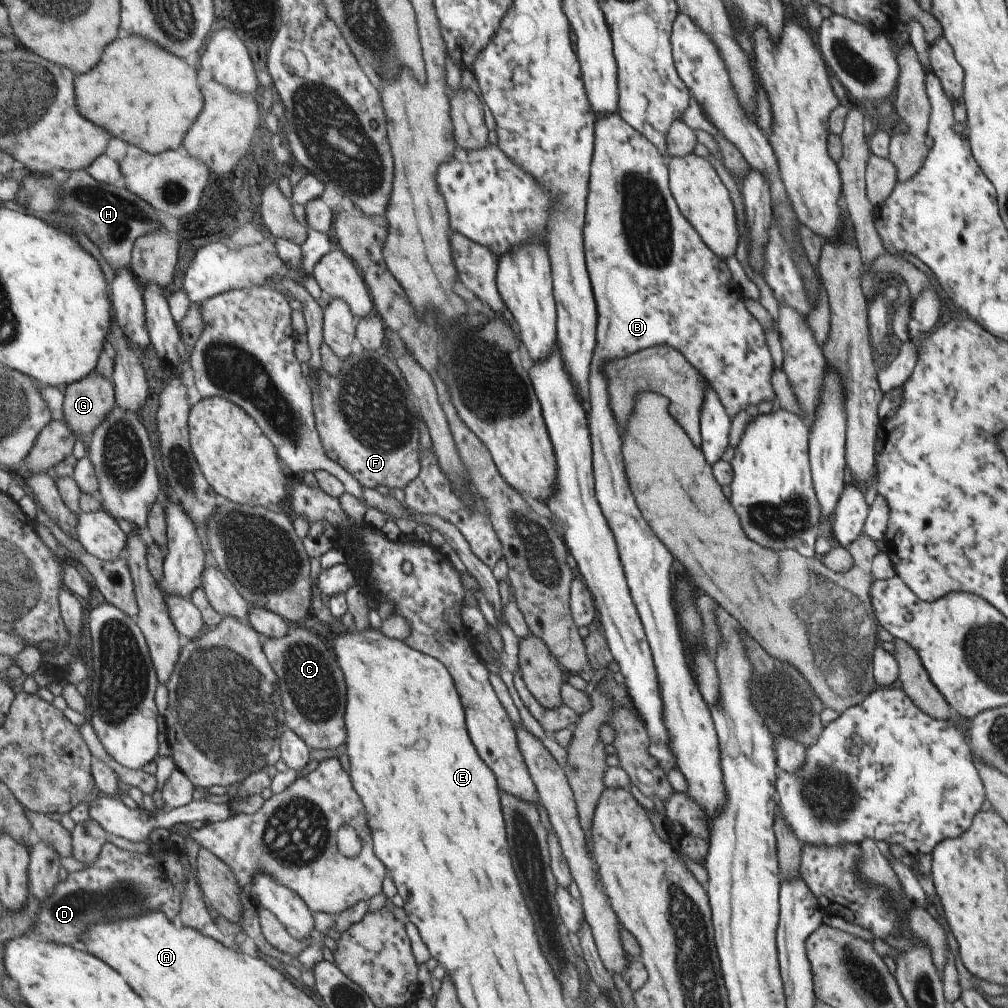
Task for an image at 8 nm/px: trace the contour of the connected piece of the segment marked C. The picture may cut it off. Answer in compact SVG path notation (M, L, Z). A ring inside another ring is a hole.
M291 624L287 627L285 636L261 639L261 642L265 658L277 678L285 710L285 727L300 737L308 749L339 748L345 740L345 681L335 664L329 643L304 626Z

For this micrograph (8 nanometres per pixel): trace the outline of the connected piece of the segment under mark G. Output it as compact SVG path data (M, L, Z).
M94 371L66 386L62 401L63 422L75 436L91 433L113 410L114 403L112 381Z

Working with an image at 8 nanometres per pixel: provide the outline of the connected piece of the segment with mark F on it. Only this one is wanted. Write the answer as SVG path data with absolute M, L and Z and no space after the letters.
M382 346L377 350L350 353L341 360L341 368L335 376L329 376L323 368L319 368L315 374L311 372L311 368L303 368L308 372L307 384L311 392L315 428L325 456L337 462L363 488L371 490L376 486L385 486L391 490L404 490L411 480L417 478L420 469L419 415L409 386L399 368L389 360L386 353L387 350Z

